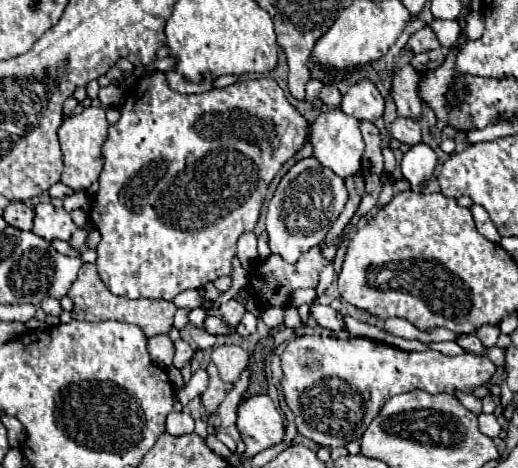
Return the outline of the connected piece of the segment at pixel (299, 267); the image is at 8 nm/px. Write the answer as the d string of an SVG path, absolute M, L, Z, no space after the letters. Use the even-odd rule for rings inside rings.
M312 247L306 251L296 263L286 263L282 257L276 257L276 253L270 253L256 269L250 273L250 289L254 289L254 297L258 303L262 303L262 309L268 307L286 307L290 303L290 295L296 289L314 289L318 285L318 275L322 267L326 265L326 259L322 255L320 247Z

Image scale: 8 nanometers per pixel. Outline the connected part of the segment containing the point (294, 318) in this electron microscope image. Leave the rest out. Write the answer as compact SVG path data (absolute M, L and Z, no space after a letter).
M286 307L286 309L284 309L284 325L290 327L290 329L296 329L296 327L302 325L296 307Z

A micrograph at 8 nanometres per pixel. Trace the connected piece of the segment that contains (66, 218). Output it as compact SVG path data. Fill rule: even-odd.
M38 203L34 207L34 229L32 233L44 237L46 241L64 239L68 241L70 235L78 229L70 219L70 213L64 209L56 209L52 203Z

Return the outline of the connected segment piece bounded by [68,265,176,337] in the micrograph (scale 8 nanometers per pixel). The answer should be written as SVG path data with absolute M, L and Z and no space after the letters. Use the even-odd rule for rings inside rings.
M82 265L78 279L74 281L74 285L68 291L68 297L74 303L72 309L72 319L84 319L84 321L106 321L106 319L114 319L120 323L132 323L138 325L146 337L154 337L160 333L168 333L172 329L172 317L176 311L176 305L172 301L164 301L164 299L124 299L118 297L114 293L110 293L110 289L102 283L102 279L96 273L96 265Z

